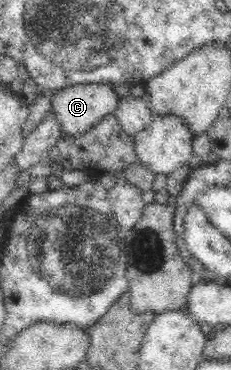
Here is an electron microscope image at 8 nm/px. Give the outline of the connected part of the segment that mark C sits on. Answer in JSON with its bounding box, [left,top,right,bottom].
[51,84,120,136]

